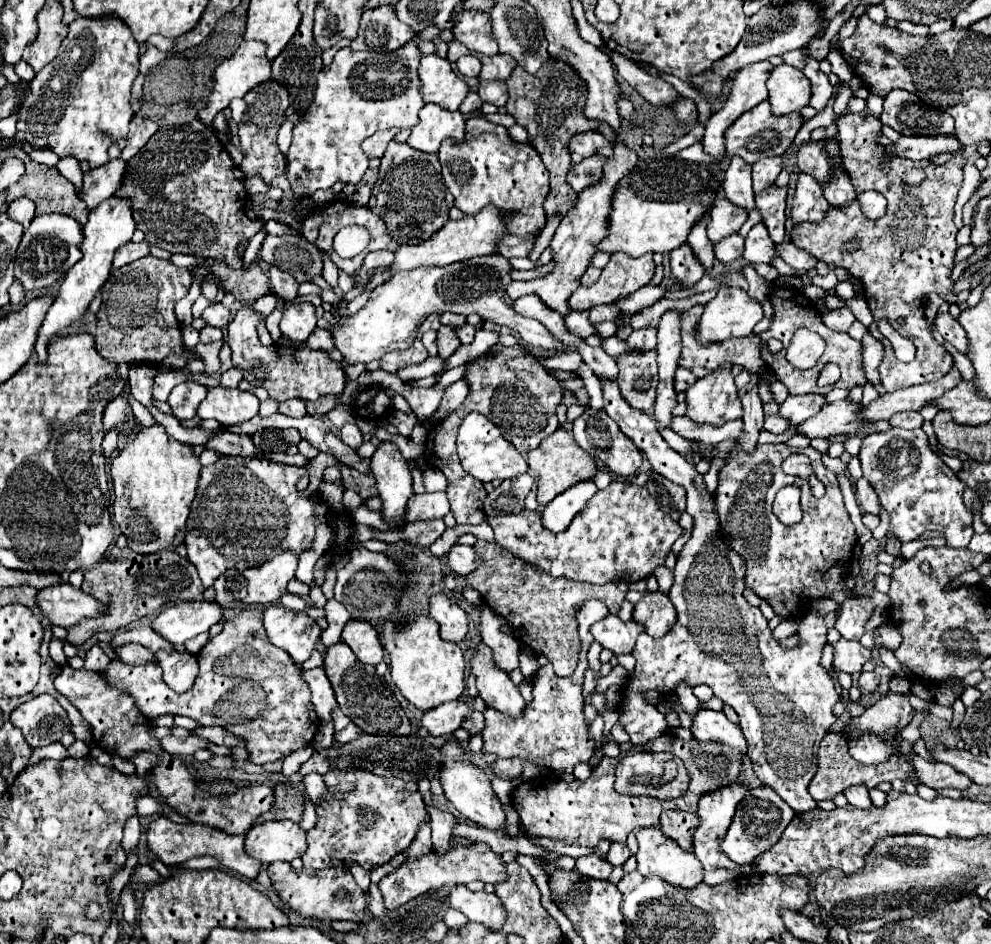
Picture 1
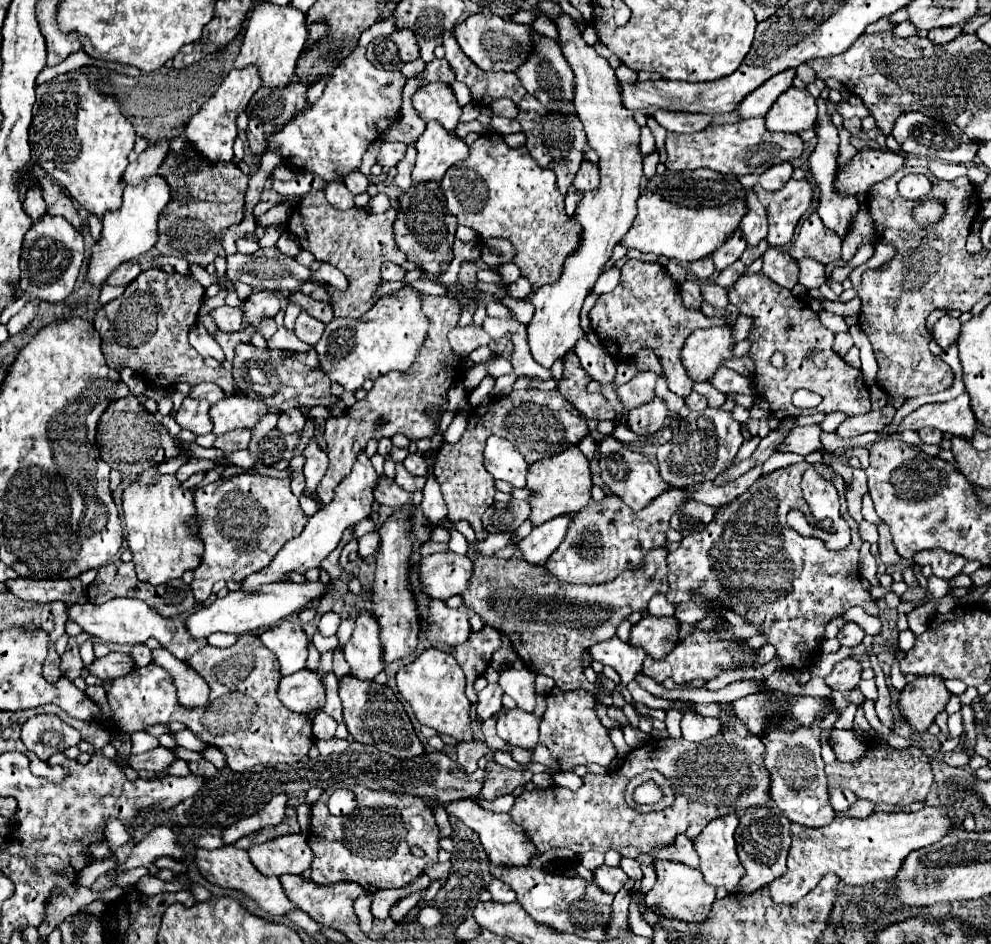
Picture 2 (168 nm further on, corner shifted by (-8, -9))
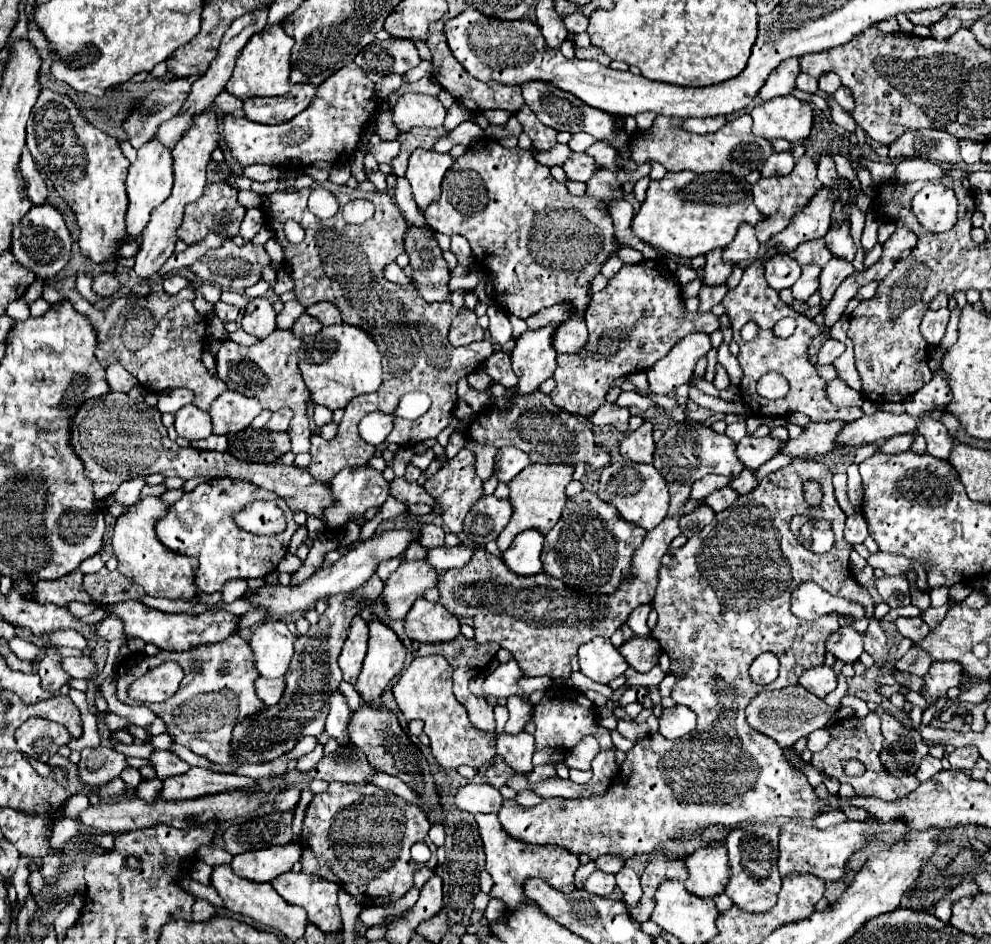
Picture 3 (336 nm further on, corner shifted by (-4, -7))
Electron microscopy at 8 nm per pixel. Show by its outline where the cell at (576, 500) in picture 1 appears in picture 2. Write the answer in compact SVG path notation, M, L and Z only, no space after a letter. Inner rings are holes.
M555 517L551 521L545 521L543 525L535 527L517 545L521 551L521 557L531 565L543 567L545 561L549 559L549 555L561 545L561 541L567 533L569 521L571 521L571 517Z

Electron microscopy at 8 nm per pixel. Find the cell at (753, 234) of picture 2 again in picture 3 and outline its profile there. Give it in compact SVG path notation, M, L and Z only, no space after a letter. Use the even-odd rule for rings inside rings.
M745 223L739 227L735 241L725 249L723 259L729 263L741 263L747 259L757 259L757 253L759 253L759 241L755 227L749 227L749 223Z

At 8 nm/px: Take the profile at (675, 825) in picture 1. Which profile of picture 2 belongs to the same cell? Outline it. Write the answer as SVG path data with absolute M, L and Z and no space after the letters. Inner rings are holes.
M677 837L675 845L669 845L669 847L665 847L665 849L657 849L655 853L657 853L657 855L653 857L651 867L655 867L655 863L657 863L659 859L677 861L677 863L683 863L683 865L693 867L693 869L697 869L697 865L699 865L697 853L695 853L695 849L693 849L693 843L691 843L687 837Z

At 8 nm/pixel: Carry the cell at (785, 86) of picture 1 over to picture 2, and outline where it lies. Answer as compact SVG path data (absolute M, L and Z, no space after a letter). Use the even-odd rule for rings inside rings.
M787 89L767 111L765 127L767 131L801 133L813 127L817 119L817 103L807 89Z

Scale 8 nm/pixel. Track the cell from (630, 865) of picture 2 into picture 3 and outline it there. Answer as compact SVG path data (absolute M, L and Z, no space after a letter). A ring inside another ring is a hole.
M623 867L617 875L617 885L625 895L625 903L631 907L641 899L641 885L639 885L639 875L631 867Z

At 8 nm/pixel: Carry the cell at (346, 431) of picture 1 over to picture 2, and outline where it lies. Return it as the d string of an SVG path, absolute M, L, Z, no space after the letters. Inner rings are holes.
M361 453L361 457L357 459L357 465L353 465L351 475L337 485L333 501L329 505L325 505L321 511L317 511L307 521L307 525L305 525L305 529L303 529L303 533L299 537L295 537L293 541L285 543L285 549L281 549L281 553L277 553L277 557L273 559L273 565L269 565L269 569L263 569L261 573L255 573L249 579L245 579L241 583L241 589L257 589L257 587L261 587L265 583L283 581L283 579L287 579L285 577L287 571L305 573L311 567L319 567L319 563L337 547L337 543L343 537L343 531L371 515L371 505L375 501L373 489L377 487L377 481L379 481L379 477L377 477L369 457L365 453Z

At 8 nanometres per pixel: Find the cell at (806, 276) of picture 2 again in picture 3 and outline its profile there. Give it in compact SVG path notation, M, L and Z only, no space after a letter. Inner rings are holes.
M813 265L803 267L803 273L801 273L799 281L791 287L795 299L805 303L817 291L817 287L819 287L819 273L821 273L821 267L813 267Z

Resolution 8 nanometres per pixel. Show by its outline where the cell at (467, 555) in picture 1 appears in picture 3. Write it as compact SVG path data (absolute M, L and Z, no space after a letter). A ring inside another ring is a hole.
M427 559L421 561L403 561L395 573L385 581L383 599L391 619L403 619L409 613L409 607L425 595L427 589L437 587L441 573Z

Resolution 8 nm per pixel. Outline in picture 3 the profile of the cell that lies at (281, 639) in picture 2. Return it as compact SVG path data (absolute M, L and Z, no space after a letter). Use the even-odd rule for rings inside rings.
M267 619L255 627L249 645L255 653L259 675L265 679L277 679L289 669L295 635L291 635L283 621Z

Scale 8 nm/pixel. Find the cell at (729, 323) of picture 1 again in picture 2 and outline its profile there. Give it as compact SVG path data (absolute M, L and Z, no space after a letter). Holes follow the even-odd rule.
M721 325L709 329L695 329L687 337L681 349L681 363L693 381L709 381L719 369L721 361L731 359L731 333L731 327Z

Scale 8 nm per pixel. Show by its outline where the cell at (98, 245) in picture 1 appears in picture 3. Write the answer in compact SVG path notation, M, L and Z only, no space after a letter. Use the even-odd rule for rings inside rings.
M145 143L137 151L137 161L131 163L129 175L127 175L127 197L129 197L129 209L127 209L127 235L131 239L137 239L149 223L151 211L169 197L171 187L173 187L173 159L169 149L165 149L161 143Z

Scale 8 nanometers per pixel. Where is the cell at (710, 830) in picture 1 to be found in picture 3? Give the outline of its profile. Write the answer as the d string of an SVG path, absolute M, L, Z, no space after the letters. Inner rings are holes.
M709 841L703 849L693 851L685 863L689 867L687 891L697 897L715 897L725 891L729 883L729 861L723 841Z

